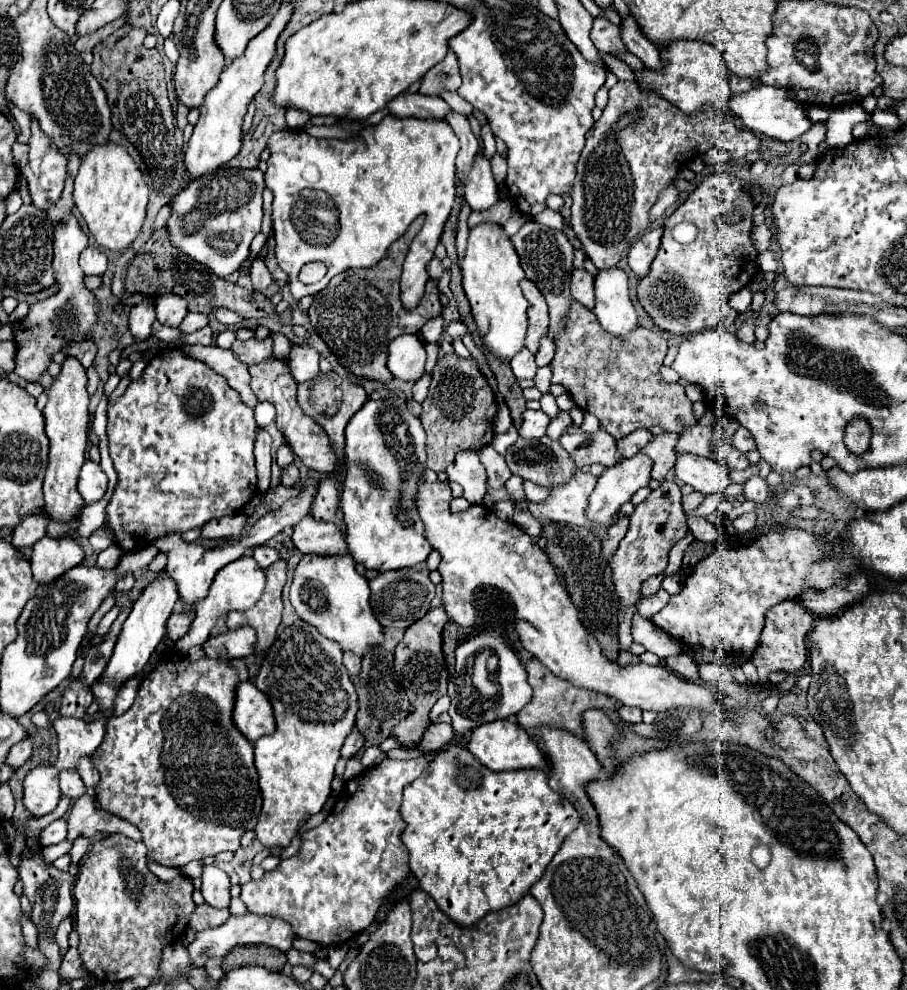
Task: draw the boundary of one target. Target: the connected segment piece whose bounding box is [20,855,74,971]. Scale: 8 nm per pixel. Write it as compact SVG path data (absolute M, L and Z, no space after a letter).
M28 855L20 861L20 879L24 883L24 895L32 903L32 923L38 929L38 947L36 949L46 957L46 969L58 971L62 953L60 953L60 945L56 943L56 929L58 929L58 923L74 909L72 907L74 879L68 873L56 871L50 863L44 863L44 859L40 855Z

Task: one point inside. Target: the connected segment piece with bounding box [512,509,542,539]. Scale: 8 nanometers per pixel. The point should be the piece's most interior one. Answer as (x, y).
(524, 520)

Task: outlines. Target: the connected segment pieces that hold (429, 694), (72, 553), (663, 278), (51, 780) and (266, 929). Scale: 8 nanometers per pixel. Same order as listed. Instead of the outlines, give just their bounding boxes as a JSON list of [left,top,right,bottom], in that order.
[[394,607,448,747],[30,537,84,585],[638,171,758,335],[24,765,60,817],[186,915,294,967]]

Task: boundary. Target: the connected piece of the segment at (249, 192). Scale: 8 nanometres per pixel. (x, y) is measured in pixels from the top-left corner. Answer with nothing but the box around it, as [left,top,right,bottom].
[166,167,264,277]

